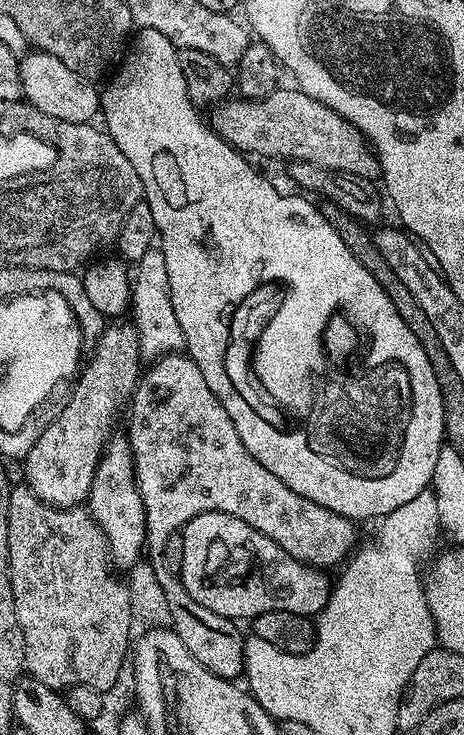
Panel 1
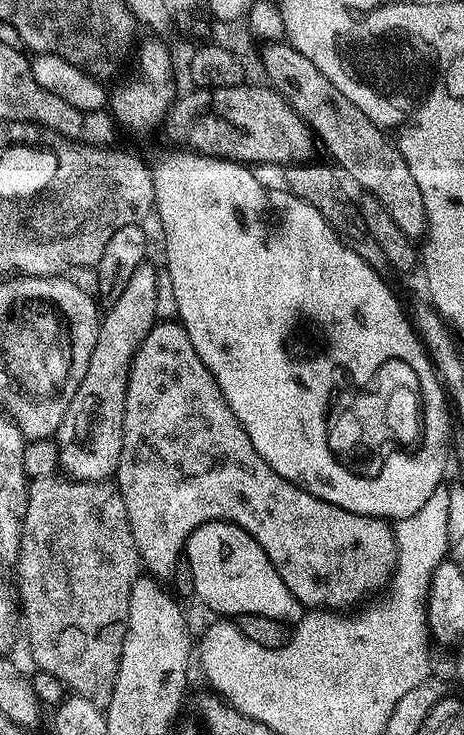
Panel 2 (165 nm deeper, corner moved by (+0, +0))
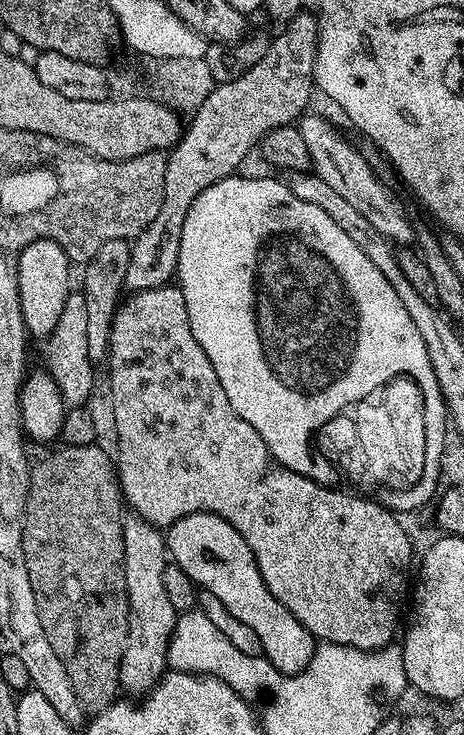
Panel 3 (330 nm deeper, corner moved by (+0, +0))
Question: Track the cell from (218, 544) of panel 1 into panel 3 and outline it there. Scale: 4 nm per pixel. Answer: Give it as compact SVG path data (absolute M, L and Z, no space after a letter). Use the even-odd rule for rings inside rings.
M195 512L178 518L166 529L166 547L171 559L195 582L197 589L215 594L218 602L234 614L237 625L245 624L262 638L262 650L284 676L297 676L314 658L316 637L282 606L279 595L270 589L269 581L262 578L258 562L246 546L246 538L226 518L213 512Z

